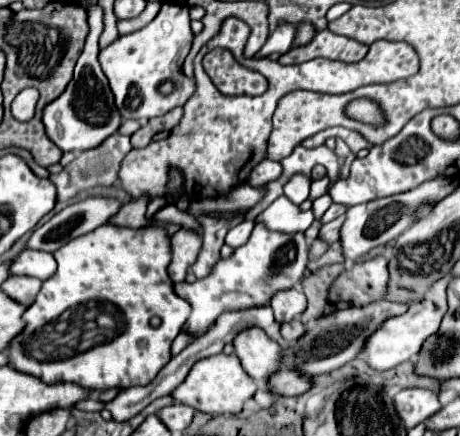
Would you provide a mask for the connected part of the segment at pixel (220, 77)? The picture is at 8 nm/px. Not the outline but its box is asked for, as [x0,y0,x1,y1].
[204,49,268,95]

